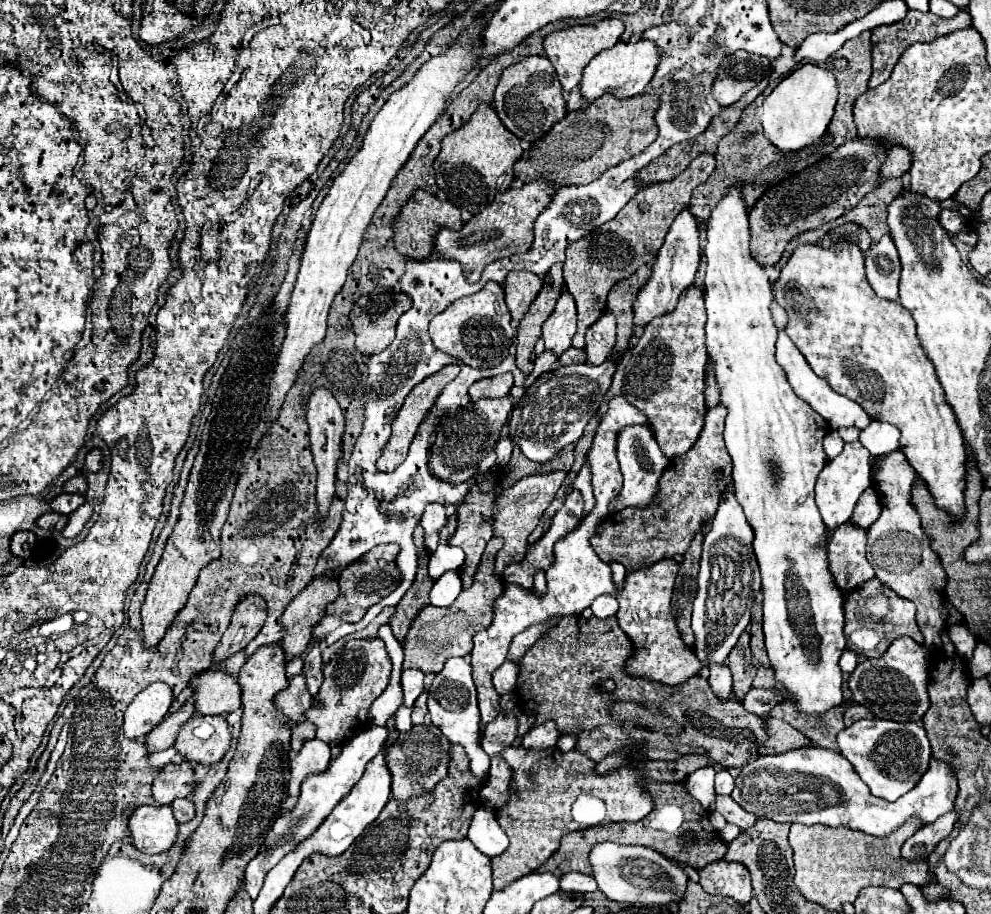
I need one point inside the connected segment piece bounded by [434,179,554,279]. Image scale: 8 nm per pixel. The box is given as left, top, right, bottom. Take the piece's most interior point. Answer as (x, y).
(504, 227)

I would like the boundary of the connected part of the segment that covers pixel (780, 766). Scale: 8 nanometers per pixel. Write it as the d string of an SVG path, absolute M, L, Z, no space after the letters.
M802 747L784 755L756 757L740 771L732 791L732 799L742 809L758 817L804 825L842 825L848 829L862 829L862 833L874 837L890 835L912 817L920 819L924 825L934 823L938 817L954 809L956 795L956 769L950 763L932 757L928 771L922 775L912 791L908 791L894 803L884 801L868 791L868 787L862 783L846 757L822 747Z

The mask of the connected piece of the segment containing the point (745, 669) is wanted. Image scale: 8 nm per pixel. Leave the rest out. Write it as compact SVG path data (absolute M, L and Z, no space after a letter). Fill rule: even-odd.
M746 629L726 659L726 665L730 667L732 677L734 677L734 693L738 699L744 699L756 675L756 667L752 665L752 653L750 653L748 643L750 643L750 633Z

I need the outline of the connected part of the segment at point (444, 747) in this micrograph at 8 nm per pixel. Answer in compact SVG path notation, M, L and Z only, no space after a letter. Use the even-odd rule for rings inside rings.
M432 723L414 725L410 731L402 733L396 745L388 751L388 767L392 773L392 797L398 801L406 801L410 797L432 793L434 787L444 779L444 775L448 775L450 747L452 743Z

